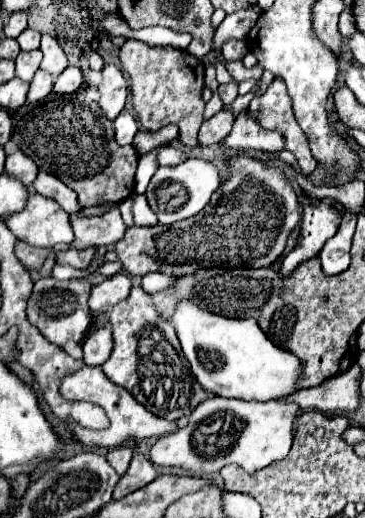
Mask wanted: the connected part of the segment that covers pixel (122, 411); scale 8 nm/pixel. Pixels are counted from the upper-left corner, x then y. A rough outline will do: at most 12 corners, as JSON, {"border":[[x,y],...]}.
{"border":[[83,366],[61,382],[69,400],[99,404],[107,430],[69,422],[91,446],[121,446],[175,432],[175,420],[151,414],[99,366]]}

